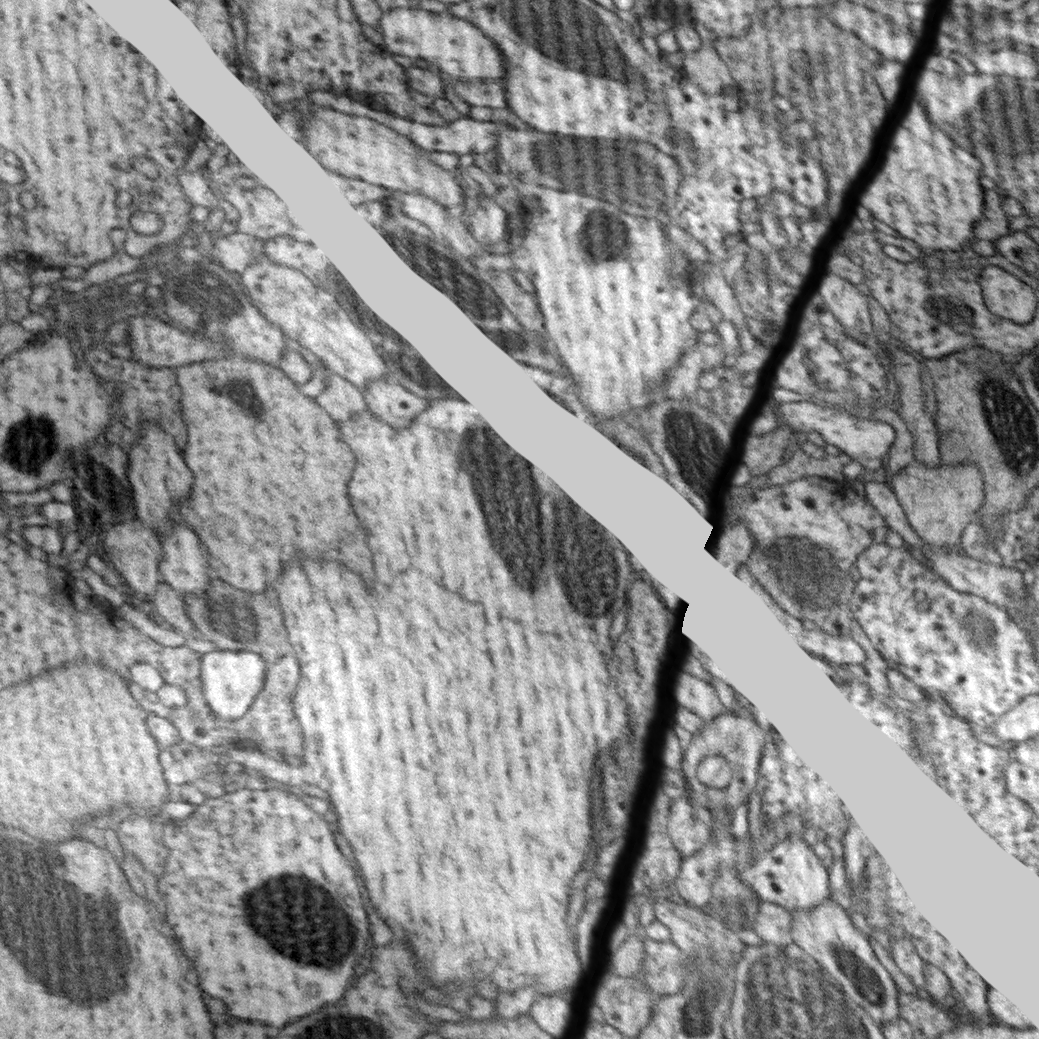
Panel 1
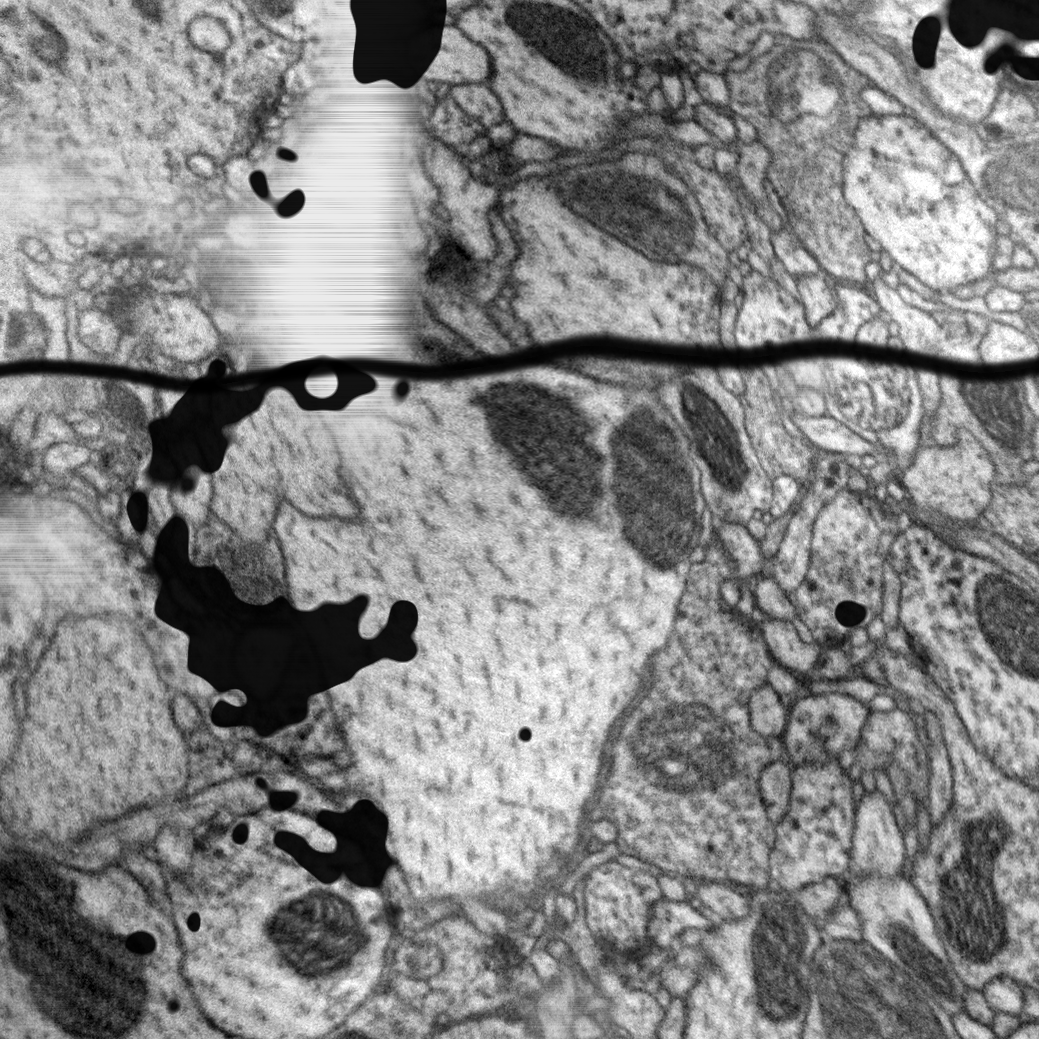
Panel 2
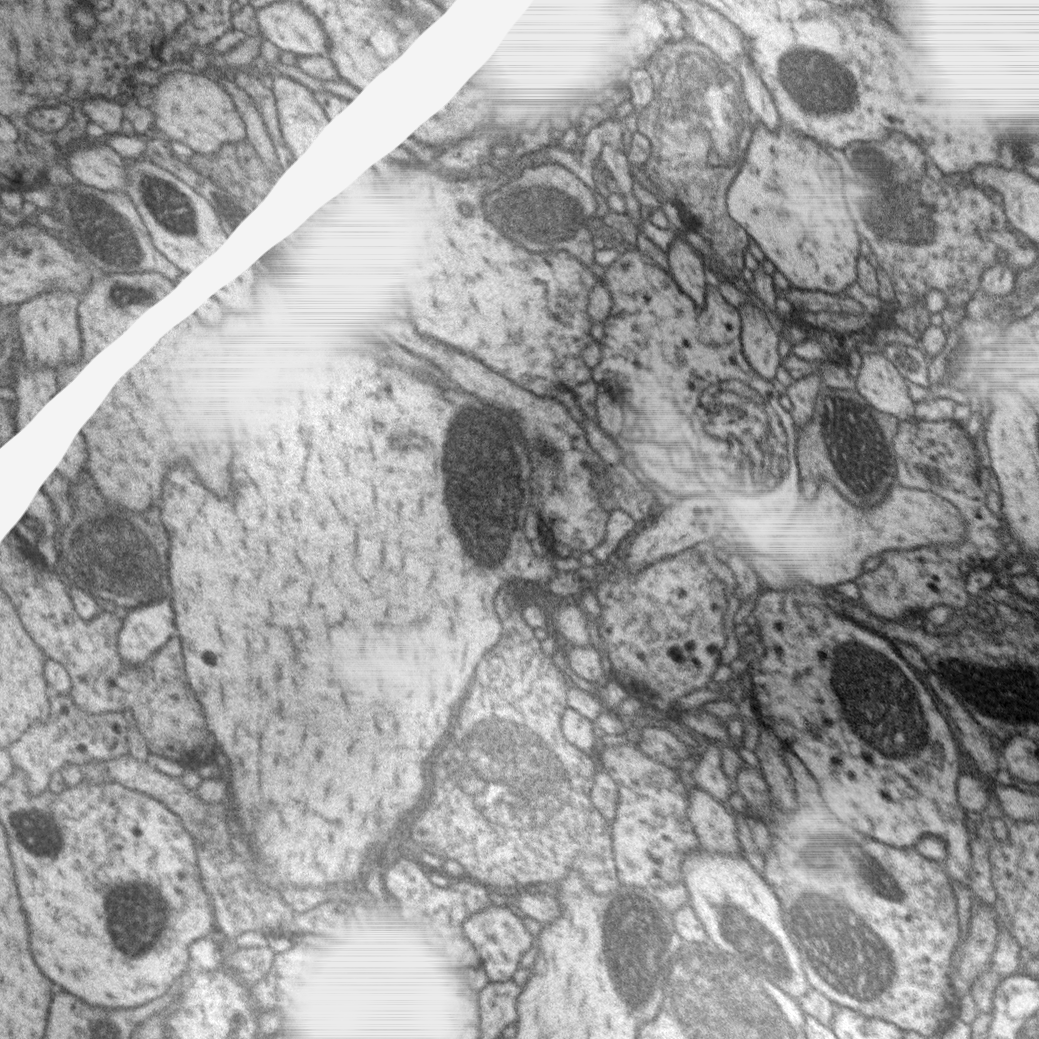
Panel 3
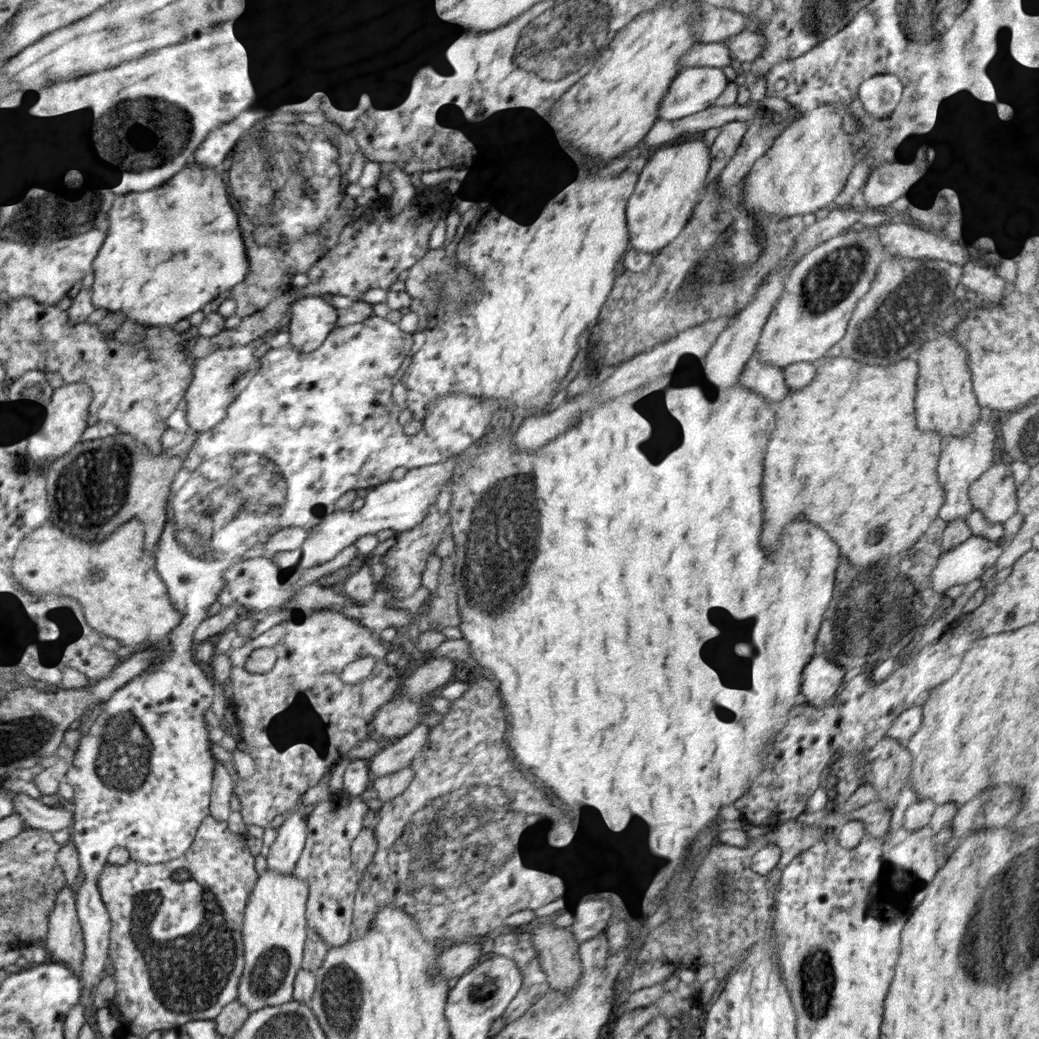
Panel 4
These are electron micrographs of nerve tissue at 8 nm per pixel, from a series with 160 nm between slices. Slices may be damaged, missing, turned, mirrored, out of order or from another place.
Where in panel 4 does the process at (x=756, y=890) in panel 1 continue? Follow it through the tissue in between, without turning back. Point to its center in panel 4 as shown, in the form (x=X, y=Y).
(x=291, y=835)

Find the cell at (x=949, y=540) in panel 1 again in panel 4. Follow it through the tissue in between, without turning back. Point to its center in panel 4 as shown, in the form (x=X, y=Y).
(x=121, y=597)

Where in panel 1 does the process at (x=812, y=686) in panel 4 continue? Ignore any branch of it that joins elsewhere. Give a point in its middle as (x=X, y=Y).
(x=234, y=678)

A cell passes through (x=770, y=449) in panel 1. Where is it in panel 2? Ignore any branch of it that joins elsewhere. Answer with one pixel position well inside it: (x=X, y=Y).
(x=776, y=450)

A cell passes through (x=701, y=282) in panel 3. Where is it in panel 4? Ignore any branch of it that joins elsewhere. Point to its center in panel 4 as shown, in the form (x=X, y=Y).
(x=313, y=318)

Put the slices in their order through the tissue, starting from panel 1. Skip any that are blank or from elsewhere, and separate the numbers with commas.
1, 2, 3, 4

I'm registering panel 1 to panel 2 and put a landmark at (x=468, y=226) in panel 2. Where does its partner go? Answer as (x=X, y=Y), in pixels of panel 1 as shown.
(x=467, y=190)

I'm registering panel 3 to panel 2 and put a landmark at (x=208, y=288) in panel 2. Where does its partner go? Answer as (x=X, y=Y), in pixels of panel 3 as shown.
(x=92, y=237)

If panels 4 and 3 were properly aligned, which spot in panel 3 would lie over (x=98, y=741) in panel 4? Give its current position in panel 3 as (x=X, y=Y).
(x=901, y=682)

